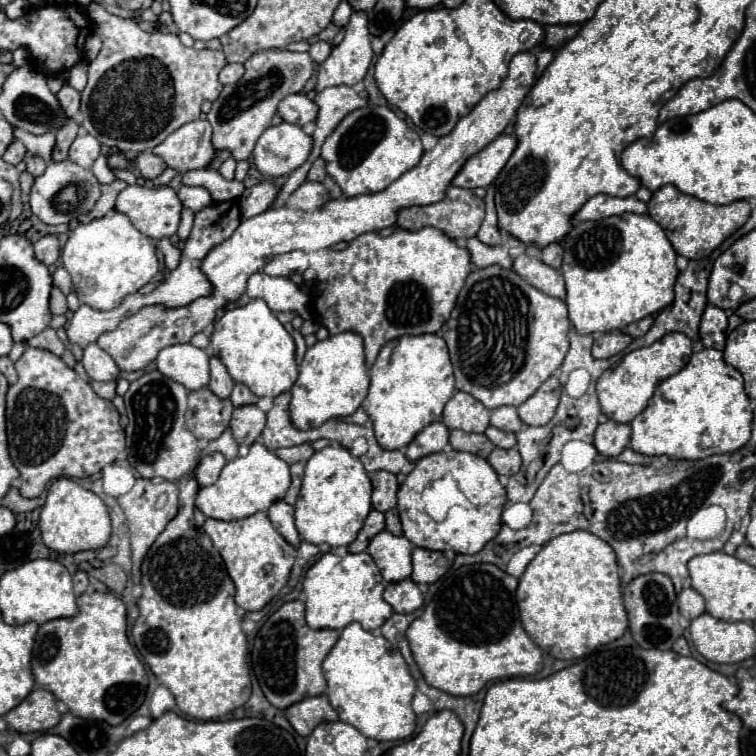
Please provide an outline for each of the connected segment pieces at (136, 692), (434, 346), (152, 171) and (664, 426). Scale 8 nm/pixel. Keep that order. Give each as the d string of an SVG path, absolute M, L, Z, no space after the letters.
M110 592L78 596L78 616L42 624L32 654L32 674L42 690L50 690L68 710L86 720L122 724L144 702L148 676L126 634L124 602Z
M438 334L406 336L388 342L370 368L370 390L362 402L370 416L378 444L384 450L400 450L432 422L442 420L442 410L454 394L454 372L446 342Z
M140 152L136 158L136 168L140 170L140 174L148 180L154 180L156 176L160 176L166 170L166 164L162 158L158 158L152 152Z
M706 348L702 352L694 352L690 362L674 376L666 378L654 392L652 404L646 406L632 422L632 442L630 448L646 454L646 456L670 456L682 460L702 460L712 454L728 454L736 452L750 440L750 426L752 426L752 408L750 398L744 392L744 378L742 374L724 362L720 350Z

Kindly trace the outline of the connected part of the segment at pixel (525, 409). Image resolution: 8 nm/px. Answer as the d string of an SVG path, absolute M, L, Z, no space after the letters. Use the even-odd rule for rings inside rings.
M550 376L534 396L518 406L518 416L528 426L544 426L552 420L562 394L562 384L556 376Z

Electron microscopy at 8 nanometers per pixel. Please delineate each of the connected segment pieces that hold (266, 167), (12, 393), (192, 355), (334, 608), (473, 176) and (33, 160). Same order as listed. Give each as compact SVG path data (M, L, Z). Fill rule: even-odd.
M282 122L270 126L254 146L254 164L266 178L286 176L302 162L306 162L312 150L312 138L302 132L300 126Z
M26 348L26 352L14 364L18 382L10 386L6 398L6 428L10 458L20 472L20 494L24 498L36 498L44 492L46 484L56 478L86 478L100 472L106 464L112 464L124 450L124 430L120 426L120 414L110 400L96 396L90 384L64 364L60 356L54 356L40 348Z
M174 344L160 350L156 366L170 380L182 384L186 390L200 390L208 386L210 356L192 344Z
M328 552L308 568L300 600L305 604L305 619L310 628L342 630L350 622L360 622L364 630L376 630L392 616L392 606L384 602L382 594L384 578L368 552L348 552L346 556Z
M498 136L494 138L486 148L482 148L478 154L470 156L466 164L460 168L460 172L454 176L452 184L460 188L474 190L478 186L490 186L494 178L498 176L498 170L506 164L506 158L514 152L516 138L514 136Z
M26 156L26 166L28 166L28 172L32 176L40 176L44 172L44 168L46 168L46 162L42 158L38 158L38 156Z

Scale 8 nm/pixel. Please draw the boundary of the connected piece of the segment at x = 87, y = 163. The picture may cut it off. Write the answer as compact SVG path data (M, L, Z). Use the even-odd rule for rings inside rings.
M82 132L72 142L72 146L68 150L68 160L82 166L82 168L86 168L86 170L90 170L94 160L98 158L98 154L100 154L100 142L94 136Z

